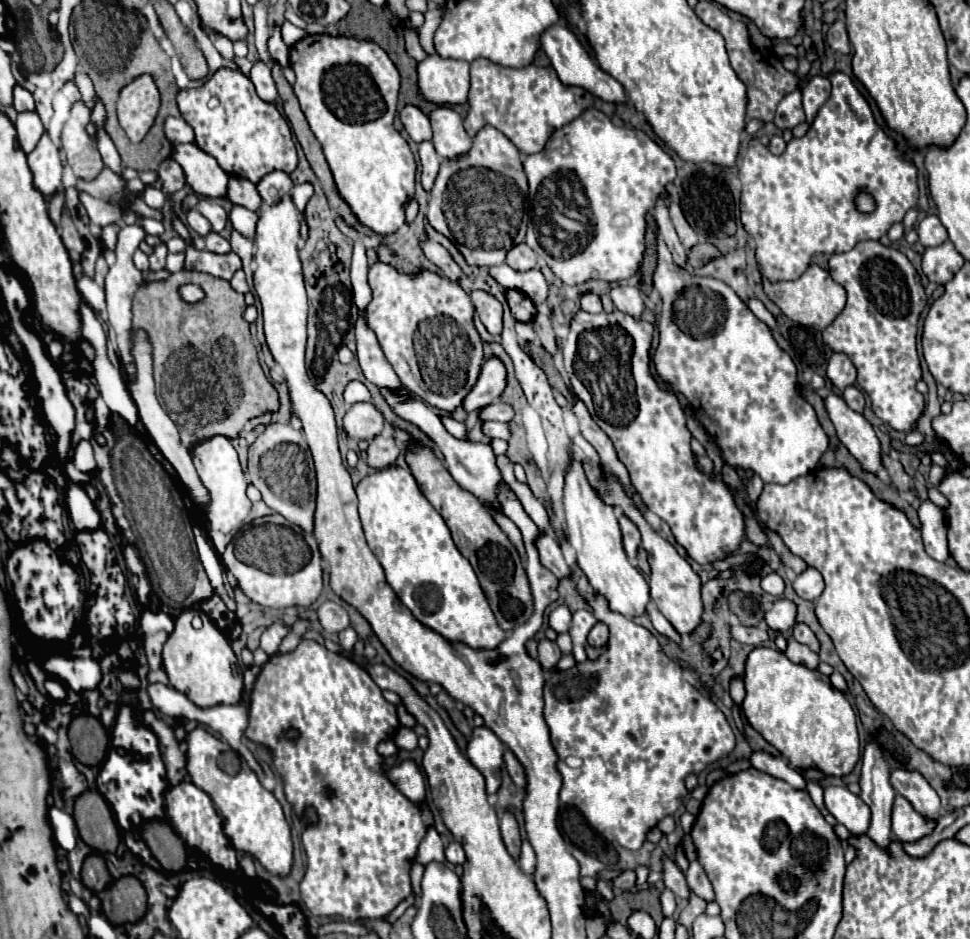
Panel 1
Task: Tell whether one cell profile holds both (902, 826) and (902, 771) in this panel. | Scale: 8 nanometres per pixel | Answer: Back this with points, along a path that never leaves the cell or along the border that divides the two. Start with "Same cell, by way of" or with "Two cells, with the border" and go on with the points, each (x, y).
Two cells, with the border (896, 794), (905, 796), (913, 805), (913, 808), (923, 814), (923, 816), (930, 819), (938, 819)

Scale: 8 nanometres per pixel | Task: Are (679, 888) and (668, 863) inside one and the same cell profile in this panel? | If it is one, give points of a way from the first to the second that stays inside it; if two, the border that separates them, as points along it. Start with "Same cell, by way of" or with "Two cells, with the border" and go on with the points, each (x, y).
Same cell, by way of (670, 877)

